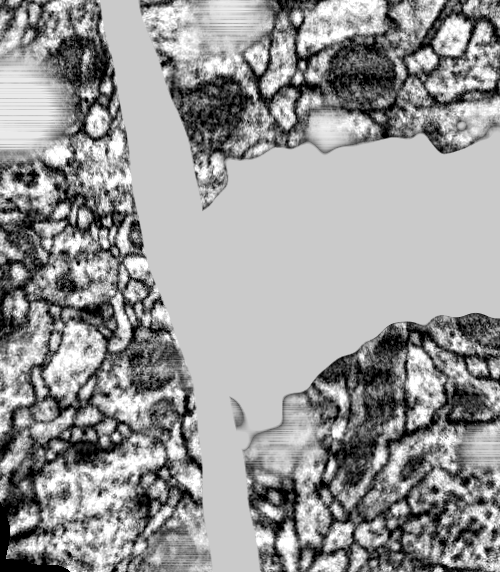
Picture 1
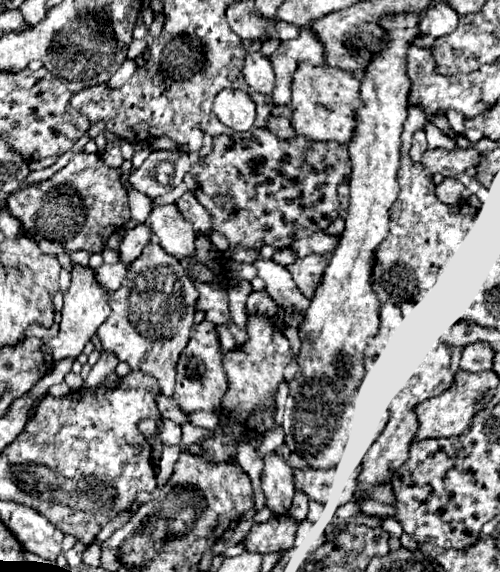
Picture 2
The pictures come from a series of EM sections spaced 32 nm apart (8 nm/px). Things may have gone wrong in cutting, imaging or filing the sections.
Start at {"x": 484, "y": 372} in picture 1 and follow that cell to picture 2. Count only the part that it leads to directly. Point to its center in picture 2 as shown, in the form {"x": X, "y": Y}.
{"x": 478, "y": 357}

